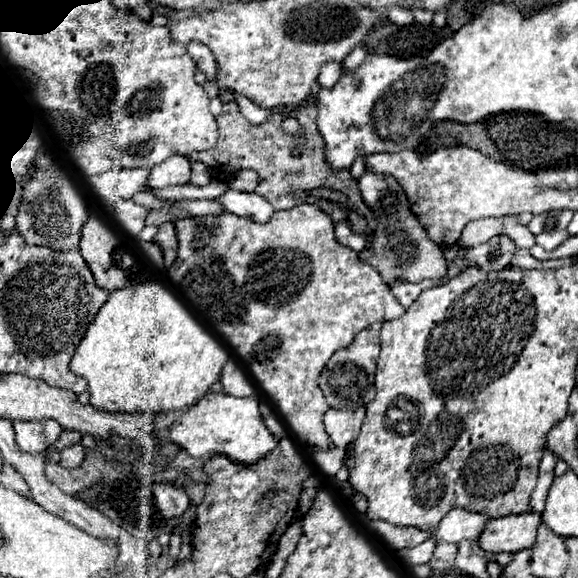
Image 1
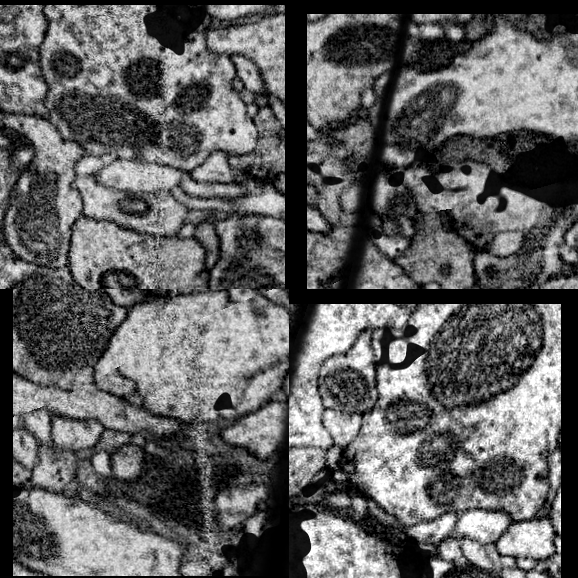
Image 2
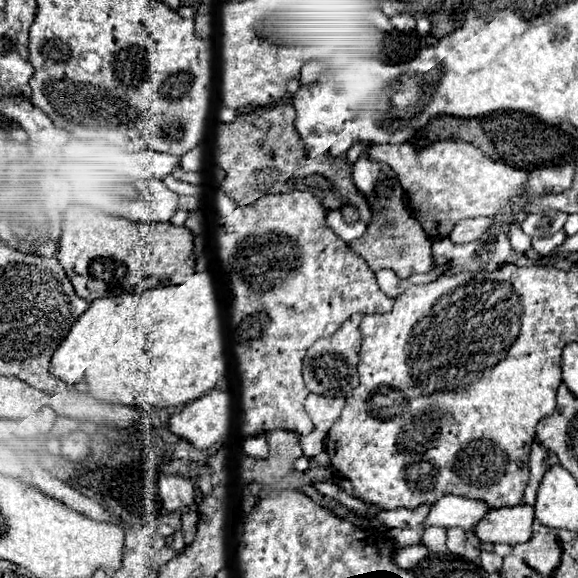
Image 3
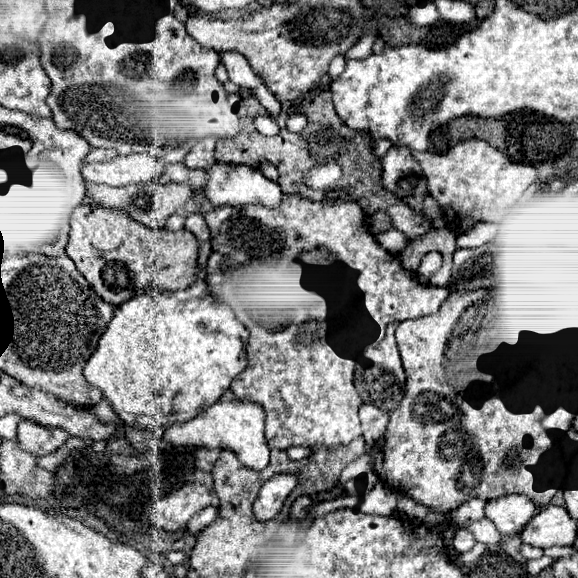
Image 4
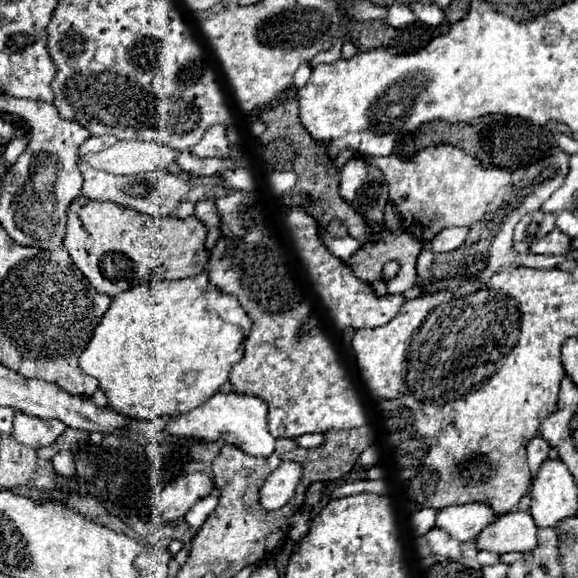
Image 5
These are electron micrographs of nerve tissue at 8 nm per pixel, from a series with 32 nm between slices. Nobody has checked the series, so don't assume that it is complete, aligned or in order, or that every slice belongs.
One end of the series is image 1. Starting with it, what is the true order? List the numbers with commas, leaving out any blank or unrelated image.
1, 3, 2, 5, 4

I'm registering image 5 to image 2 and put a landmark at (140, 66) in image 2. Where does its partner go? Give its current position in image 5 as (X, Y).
(142, 43)

